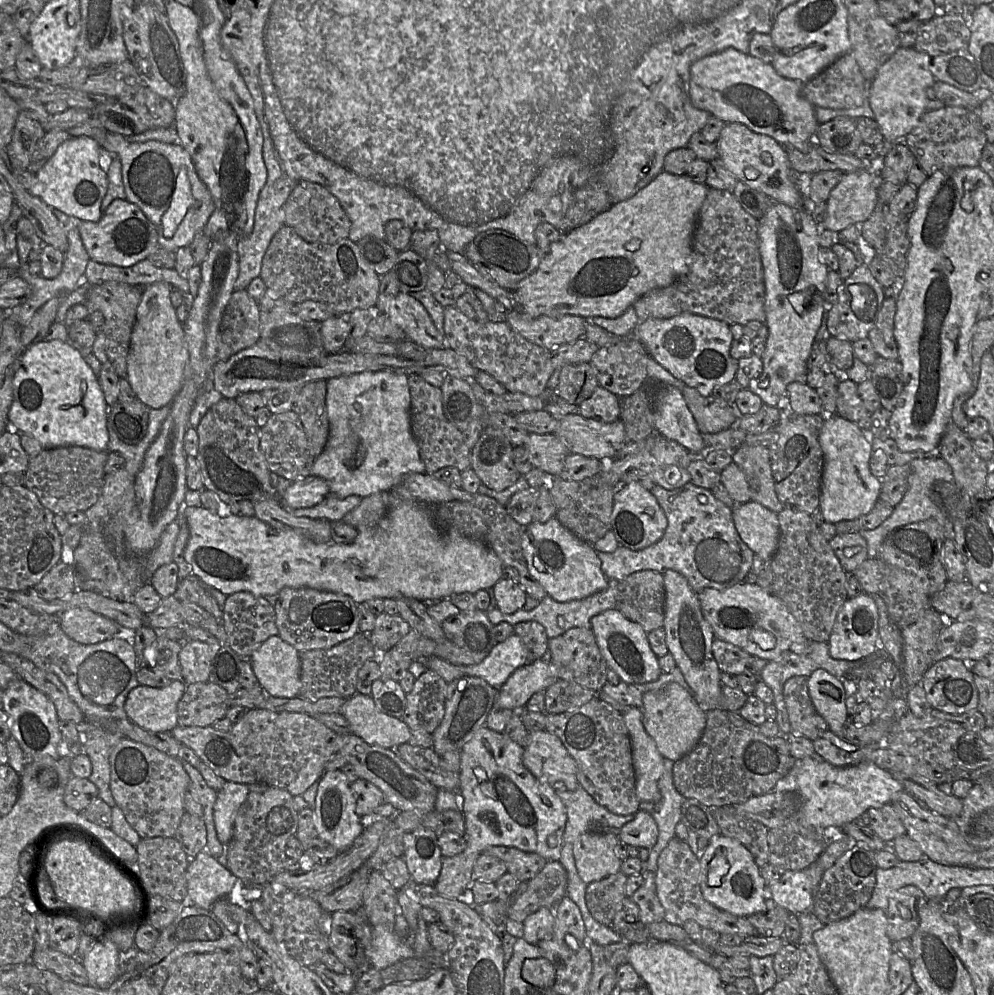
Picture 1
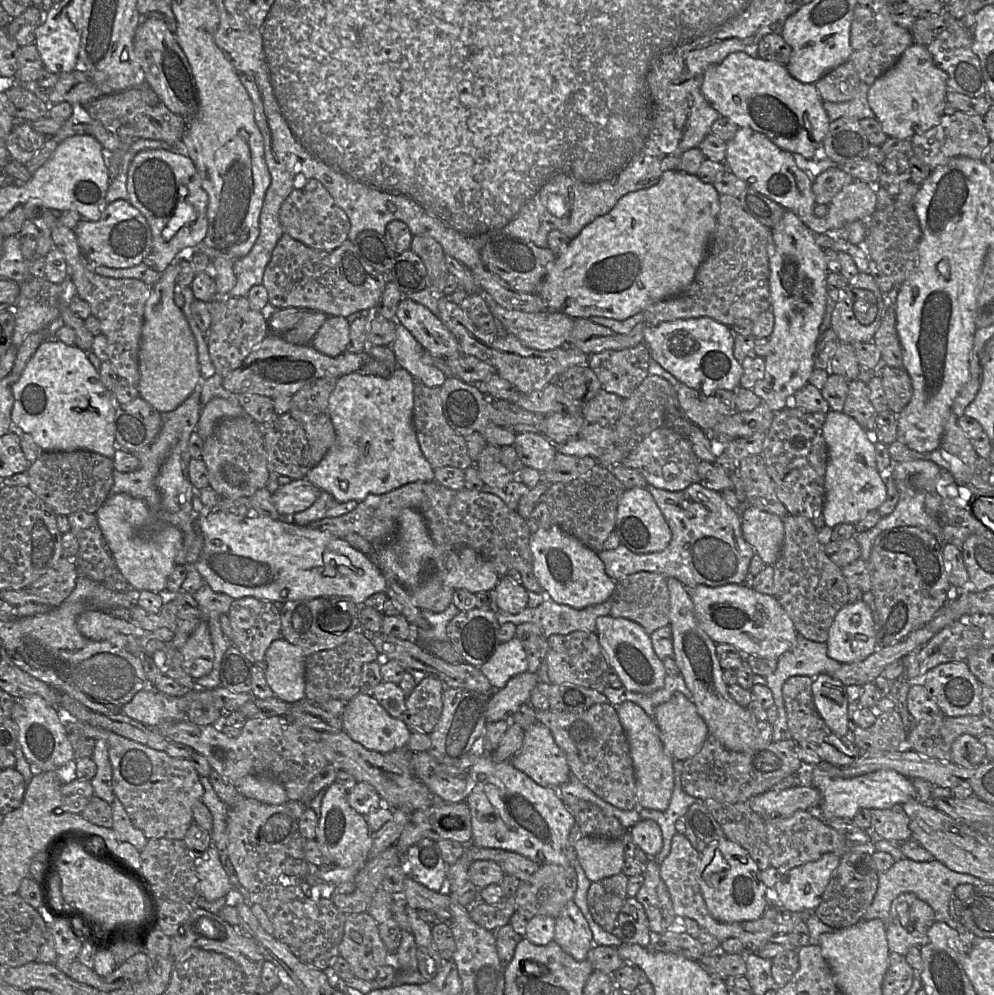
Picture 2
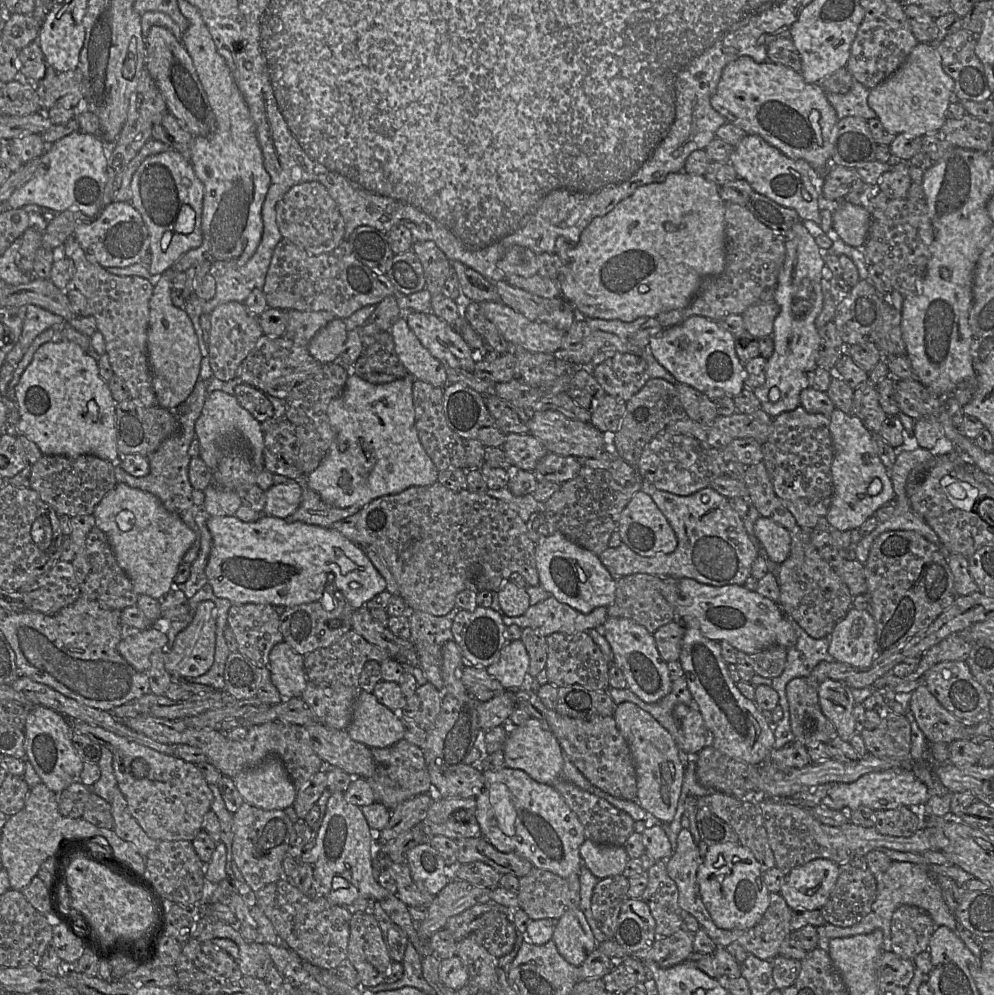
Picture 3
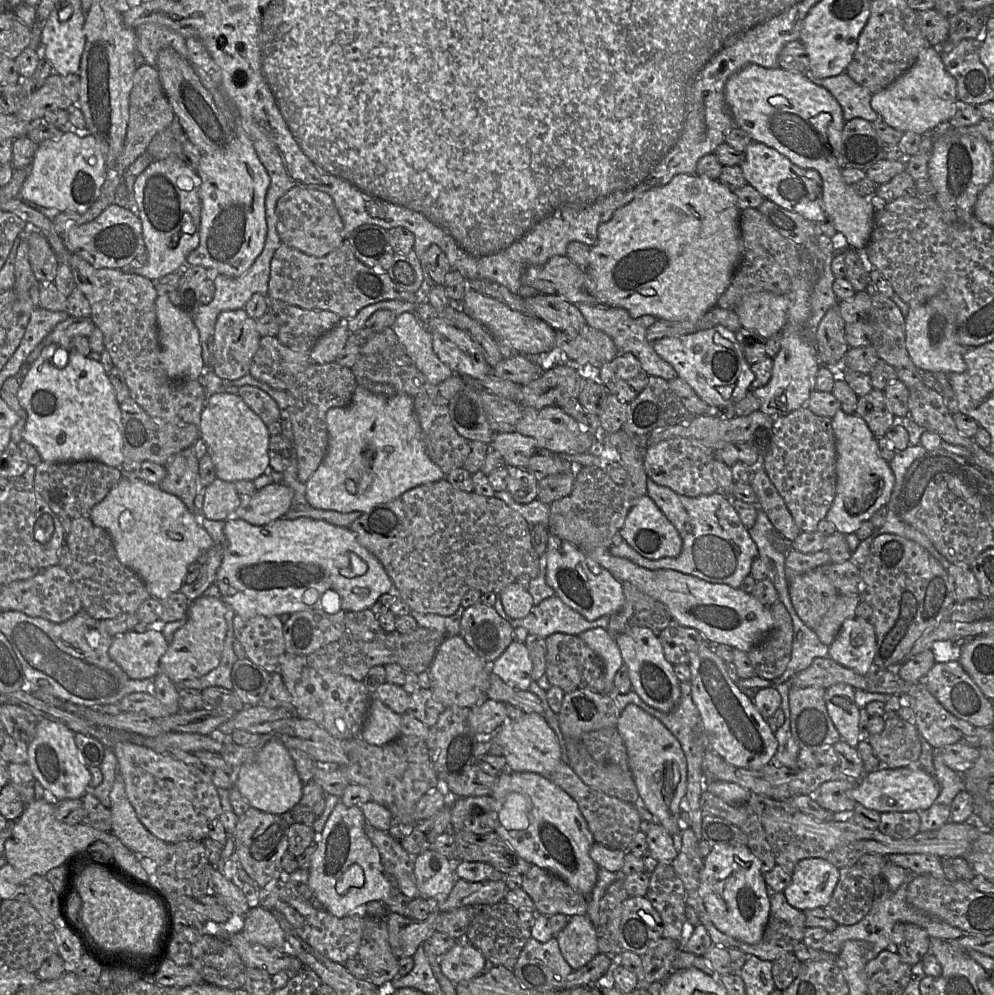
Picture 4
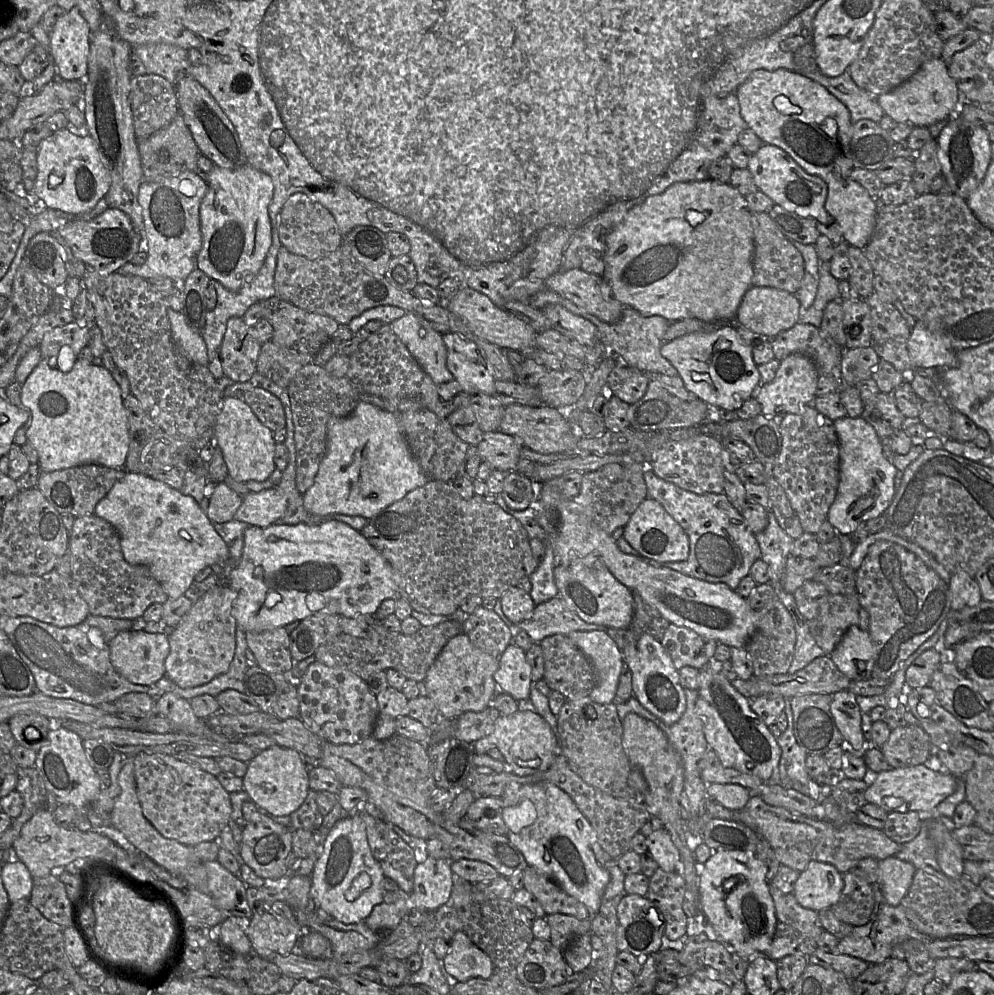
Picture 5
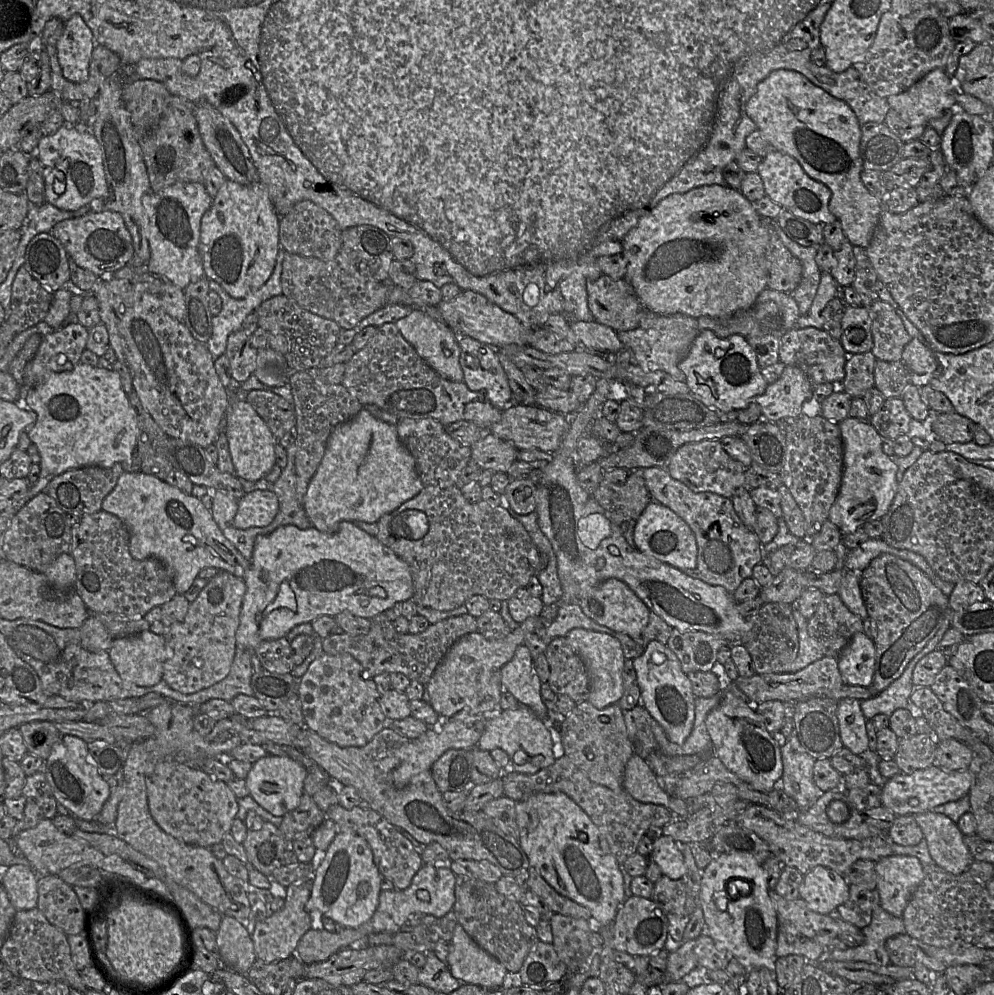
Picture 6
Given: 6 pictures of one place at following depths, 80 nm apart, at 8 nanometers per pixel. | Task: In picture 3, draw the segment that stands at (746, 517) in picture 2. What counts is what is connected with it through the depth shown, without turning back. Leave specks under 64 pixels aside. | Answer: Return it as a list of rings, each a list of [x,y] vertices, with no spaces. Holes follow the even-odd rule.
[[[760,516],[754,524],[754,534],[769,560],[781,564],[791,550],[791,532],[772,519]]]

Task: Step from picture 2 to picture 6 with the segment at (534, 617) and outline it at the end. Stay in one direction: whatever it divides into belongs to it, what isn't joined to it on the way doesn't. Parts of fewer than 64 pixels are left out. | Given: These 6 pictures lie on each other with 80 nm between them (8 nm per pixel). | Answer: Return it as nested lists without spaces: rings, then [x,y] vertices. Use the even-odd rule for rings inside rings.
[[[567,604],[562,606],[557,616],[549,624],[538,628],[537,633],[545,641],[550,641],[555,637],[565,637],[573,628],[584,628],[592,631],[599,631],[614,636],[614,630],[599,625],[588,616],[586,616],[579,604]]]

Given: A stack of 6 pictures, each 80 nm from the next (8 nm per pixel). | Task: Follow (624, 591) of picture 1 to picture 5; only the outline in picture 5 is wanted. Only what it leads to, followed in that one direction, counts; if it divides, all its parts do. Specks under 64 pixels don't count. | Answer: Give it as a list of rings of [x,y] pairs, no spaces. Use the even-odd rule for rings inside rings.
[[[634,593],[634,613],[630,626],[626,629],[610,628],[609,636],[619,649],[626,644],[636,644],[643,634],[649,634],[659,642],[662,640],[670,622],[660,612]]]

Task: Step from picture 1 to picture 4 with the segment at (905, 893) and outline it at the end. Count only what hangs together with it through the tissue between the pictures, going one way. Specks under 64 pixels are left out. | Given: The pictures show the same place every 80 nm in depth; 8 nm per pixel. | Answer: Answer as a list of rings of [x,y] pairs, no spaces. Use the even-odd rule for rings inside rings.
[[[898,922],[893,927],[892,946],[911,966],[920,963],[930,950],[931,936],[913,923]]]

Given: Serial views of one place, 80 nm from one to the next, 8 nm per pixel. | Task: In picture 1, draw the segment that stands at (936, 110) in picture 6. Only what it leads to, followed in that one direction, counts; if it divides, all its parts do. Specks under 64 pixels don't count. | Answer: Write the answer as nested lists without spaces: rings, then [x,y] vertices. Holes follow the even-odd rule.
[[[899,47],[880,67],[872,81],[870,106],[884,140],[903,142],[927,111],[927,92],[937,79],[929,68],[929,56],[913,47]]]

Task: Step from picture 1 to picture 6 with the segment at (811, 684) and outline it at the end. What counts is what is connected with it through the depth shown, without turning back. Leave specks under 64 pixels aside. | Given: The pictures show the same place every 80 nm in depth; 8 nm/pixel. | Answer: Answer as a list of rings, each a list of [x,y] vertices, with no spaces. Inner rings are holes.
[[[845,698],[837,702],[836,715],[843,746],[855,755],[861,755],[869,748],[866,733],[866,717],[863,715],[860,700]]]

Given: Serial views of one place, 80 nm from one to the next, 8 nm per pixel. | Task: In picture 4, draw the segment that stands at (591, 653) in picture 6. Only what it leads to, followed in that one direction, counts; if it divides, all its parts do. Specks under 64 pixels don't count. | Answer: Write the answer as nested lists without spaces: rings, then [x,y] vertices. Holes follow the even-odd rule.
[[[603,627],[586,630],[578,635],[601,659],[605,674],[605,687],[602,693],[612,694],[614,678],[624,664],[615,638]]]

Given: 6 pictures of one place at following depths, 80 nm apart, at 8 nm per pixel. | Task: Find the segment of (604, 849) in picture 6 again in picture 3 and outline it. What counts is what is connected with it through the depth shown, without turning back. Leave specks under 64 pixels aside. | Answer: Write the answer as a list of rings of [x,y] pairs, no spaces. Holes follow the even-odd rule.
[[[506,766],[499,770],[484,770],[483,777],[483,790],[475,797],[481,836],[497,850],[524,857],[536,868],[548,870],[563,878],[579,875],[582,865],[579,848],[586,840],[584,827],[556,788],[537,782],[522,770]]]

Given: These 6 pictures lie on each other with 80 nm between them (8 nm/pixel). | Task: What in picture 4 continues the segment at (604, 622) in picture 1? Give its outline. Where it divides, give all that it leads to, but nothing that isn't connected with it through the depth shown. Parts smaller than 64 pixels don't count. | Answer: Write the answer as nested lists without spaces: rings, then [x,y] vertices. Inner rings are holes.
[[[632,627],[615,638],[624,664],[628,667],[632,690],[649,706],[668,713],[680,698],[680,682],[676,677],[673,665],[664,656],[662,645],[649,628]]]

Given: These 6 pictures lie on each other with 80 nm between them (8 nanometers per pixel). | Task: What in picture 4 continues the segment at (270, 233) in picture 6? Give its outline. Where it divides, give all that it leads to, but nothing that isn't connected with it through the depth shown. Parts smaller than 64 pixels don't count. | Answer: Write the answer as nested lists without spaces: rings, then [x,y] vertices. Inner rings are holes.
[[[229,102],[228,104],[234,120],[235,137],[227,147],[212,153],[203,153],[201,156],[196,172],[202,180],[200,243],[187,256],[186,265],[202,266],[210,273],[236,278],[243,275],[252,266],[264,248],[267,235],[265,199],[270,186],[270,176],[261,163],[252,141],[239,125],[233,107]]]

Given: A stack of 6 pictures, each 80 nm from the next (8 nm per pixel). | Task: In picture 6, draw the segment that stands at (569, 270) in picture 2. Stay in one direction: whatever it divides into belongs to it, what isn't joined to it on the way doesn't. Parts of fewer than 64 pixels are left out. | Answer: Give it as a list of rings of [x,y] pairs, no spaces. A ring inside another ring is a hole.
[[[706,185],[689,190],[682,194],[671,194],[661,200],[655,207],[646,207],[644,213],[622,239],[621,255],[626,261],[626,274],[624,280],[633,288],[646,310],[655,314],[673,315],[684,314],[693,318],[708,316],[711,318],[727,318],[734,313],[751,308],[758,295],[767,287],[770,267],[769,227],[740,191],[729,186]]]

